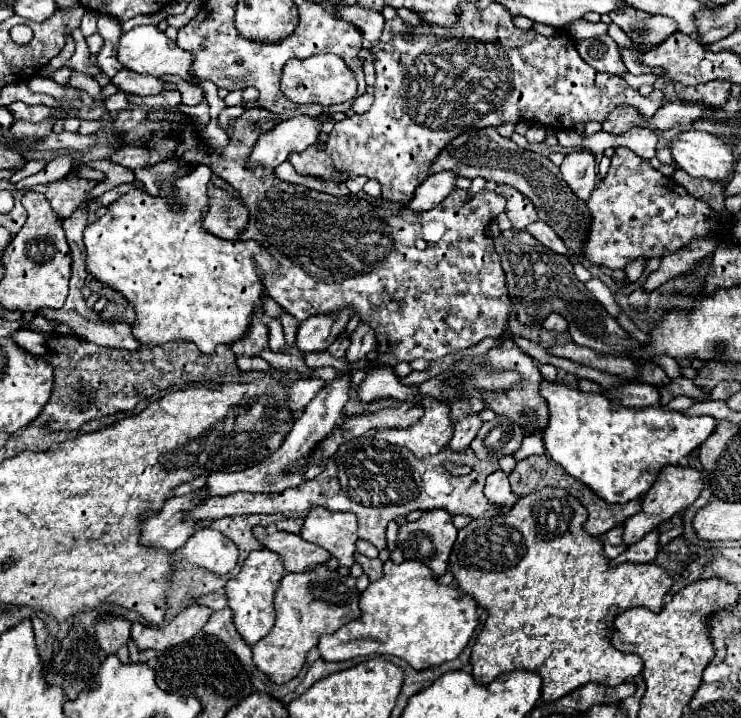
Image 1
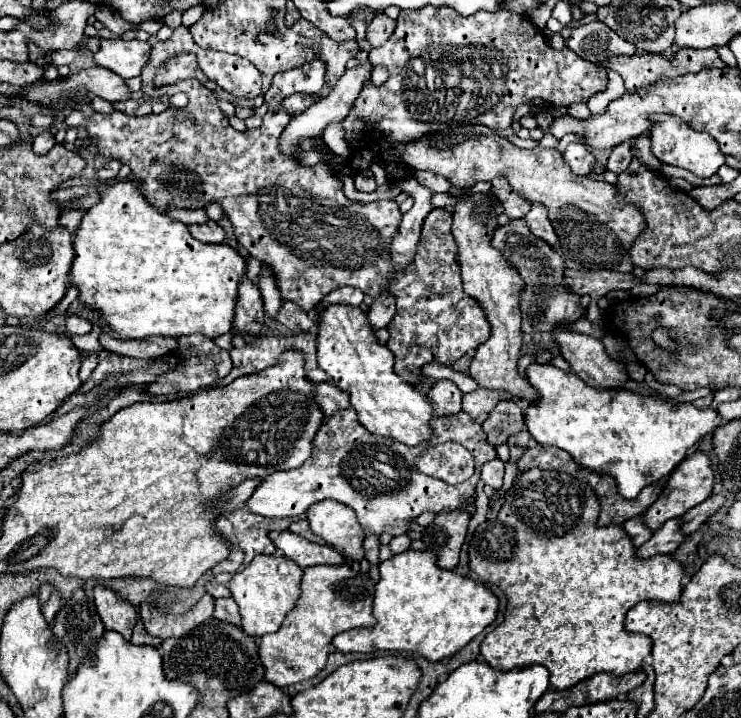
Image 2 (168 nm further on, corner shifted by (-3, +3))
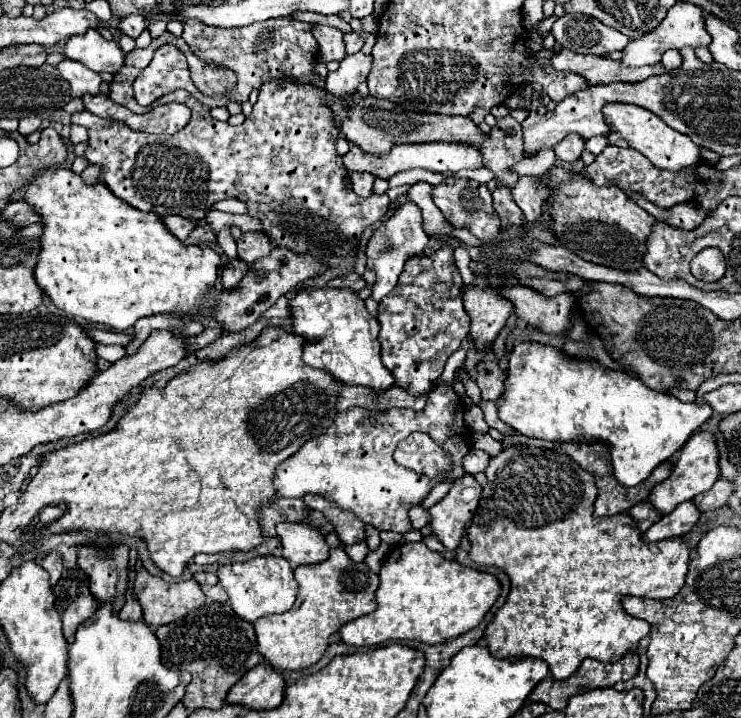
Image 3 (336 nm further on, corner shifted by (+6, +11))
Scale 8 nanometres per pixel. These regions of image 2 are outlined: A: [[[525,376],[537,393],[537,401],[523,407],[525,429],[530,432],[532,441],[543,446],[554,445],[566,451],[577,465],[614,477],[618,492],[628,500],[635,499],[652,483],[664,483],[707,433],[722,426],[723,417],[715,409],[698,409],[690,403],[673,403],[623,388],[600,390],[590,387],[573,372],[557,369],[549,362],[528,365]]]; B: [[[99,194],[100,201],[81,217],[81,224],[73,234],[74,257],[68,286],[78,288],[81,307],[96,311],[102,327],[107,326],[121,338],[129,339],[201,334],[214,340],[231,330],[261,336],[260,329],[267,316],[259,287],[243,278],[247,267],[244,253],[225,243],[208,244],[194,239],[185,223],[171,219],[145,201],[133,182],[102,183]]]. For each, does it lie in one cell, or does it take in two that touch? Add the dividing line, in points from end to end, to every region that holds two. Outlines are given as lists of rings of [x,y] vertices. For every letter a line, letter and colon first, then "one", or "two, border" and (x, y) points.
A: one
B: two, border (243, 278), (237, 285), (236, 303), (232, 317), (232, 327), (234, 329)

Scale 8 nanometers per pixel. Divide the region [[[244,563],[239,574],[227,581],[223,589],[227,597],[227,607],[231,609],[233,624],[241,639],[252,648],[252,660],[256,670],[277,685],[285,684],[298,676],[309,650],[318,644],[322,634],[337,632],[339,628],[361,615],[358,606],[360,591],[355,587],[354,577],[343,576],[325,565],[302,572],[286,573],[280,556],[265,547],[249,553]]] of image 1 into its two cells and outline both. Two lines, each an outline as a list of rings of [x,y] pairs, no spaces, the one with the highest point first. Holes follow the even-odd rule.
[[[262,548],[248,554],[239,574],[233,576],[223,589],[227,607],[231,609],[233,624],[248,646],[267,636],[275,622],[274,592],[286,571],[276,552]]]
[[[318,565],[302,572],[290,572],[283,576],[274,592],[275,622],[267,636],[251,646],[252,660],[256,670],[262,672],[271,682],[282,685],[298,676],[304,666],[311,648],[318,644],[322,634],[337,632],[348,622],[361,615],[359,610],[360,591],[355,584],[356,578],[343,576],[337,570],[330,570],[325,565]]]

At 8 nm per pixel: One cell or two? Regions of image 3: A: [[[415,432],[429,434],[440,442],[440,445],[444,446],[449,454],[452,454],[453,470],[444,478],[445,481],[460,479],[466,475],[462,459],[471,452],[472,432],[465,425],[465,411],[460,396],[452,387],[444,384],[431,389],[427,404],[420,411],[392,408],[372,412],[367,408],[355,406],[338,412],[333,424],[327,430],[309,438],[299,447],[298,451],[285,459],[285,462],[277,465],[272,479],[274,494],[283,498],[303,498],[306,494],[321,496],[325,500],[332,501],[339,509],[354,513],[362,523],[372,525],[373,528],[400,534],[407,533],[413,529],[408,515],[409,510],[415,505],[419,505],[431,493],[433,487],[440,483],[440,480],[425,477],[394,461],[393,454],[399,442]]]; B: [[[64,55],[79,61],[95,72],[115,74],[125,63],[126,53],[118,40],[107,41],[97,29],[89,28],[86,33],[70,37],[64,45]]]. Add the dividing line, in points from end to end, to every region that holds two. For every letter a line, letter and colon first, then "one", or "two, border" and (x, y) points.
A: one
B: one

